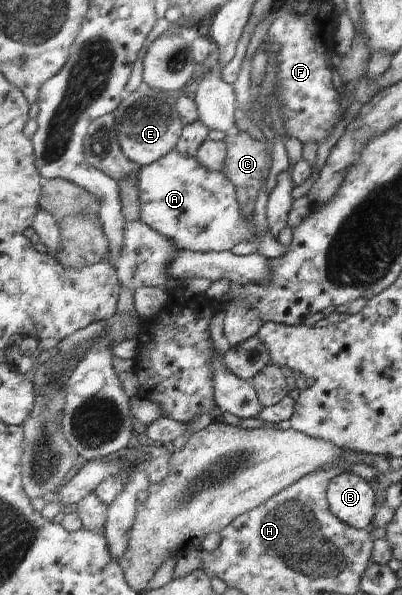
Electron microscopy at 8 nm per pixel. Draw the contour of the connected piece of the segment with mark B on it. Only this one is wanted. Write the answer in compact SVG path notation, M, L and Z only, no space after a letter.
M341 472L328 490L333 514L356 529L368 529L377 516L377 496L365 477Z

